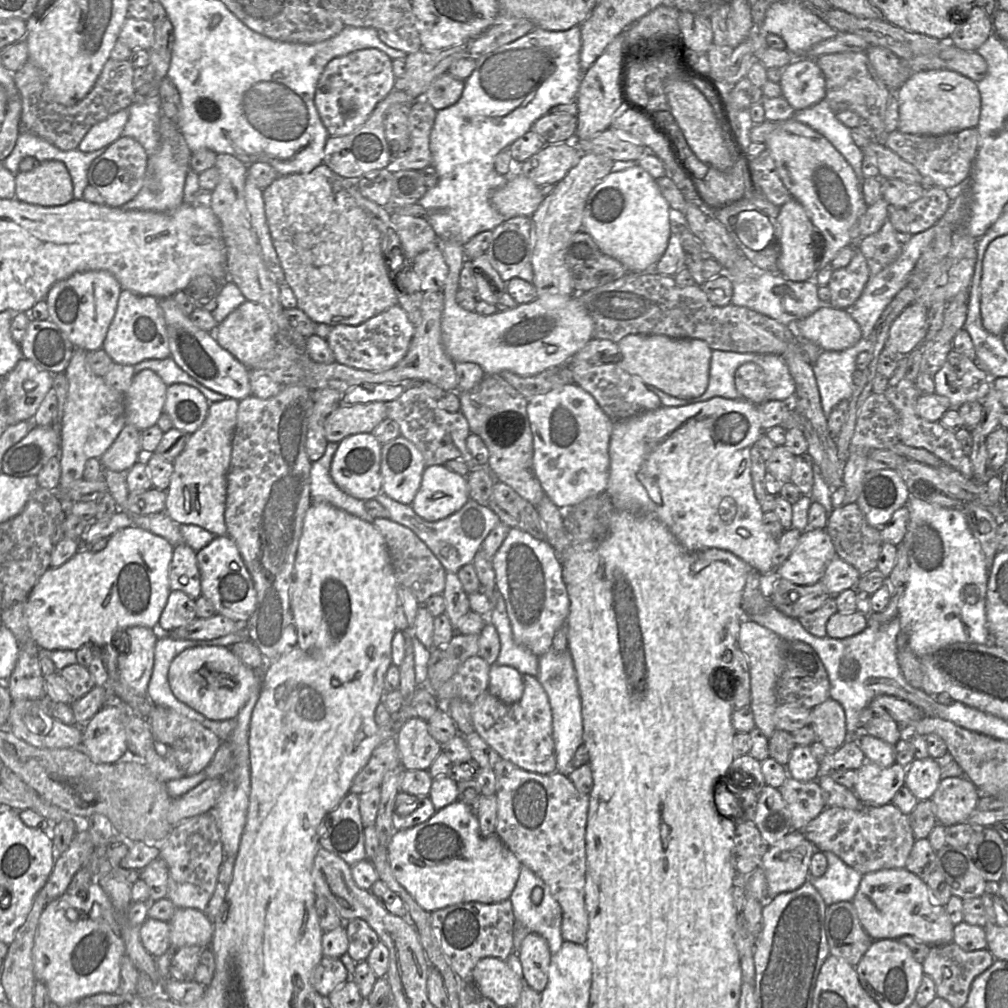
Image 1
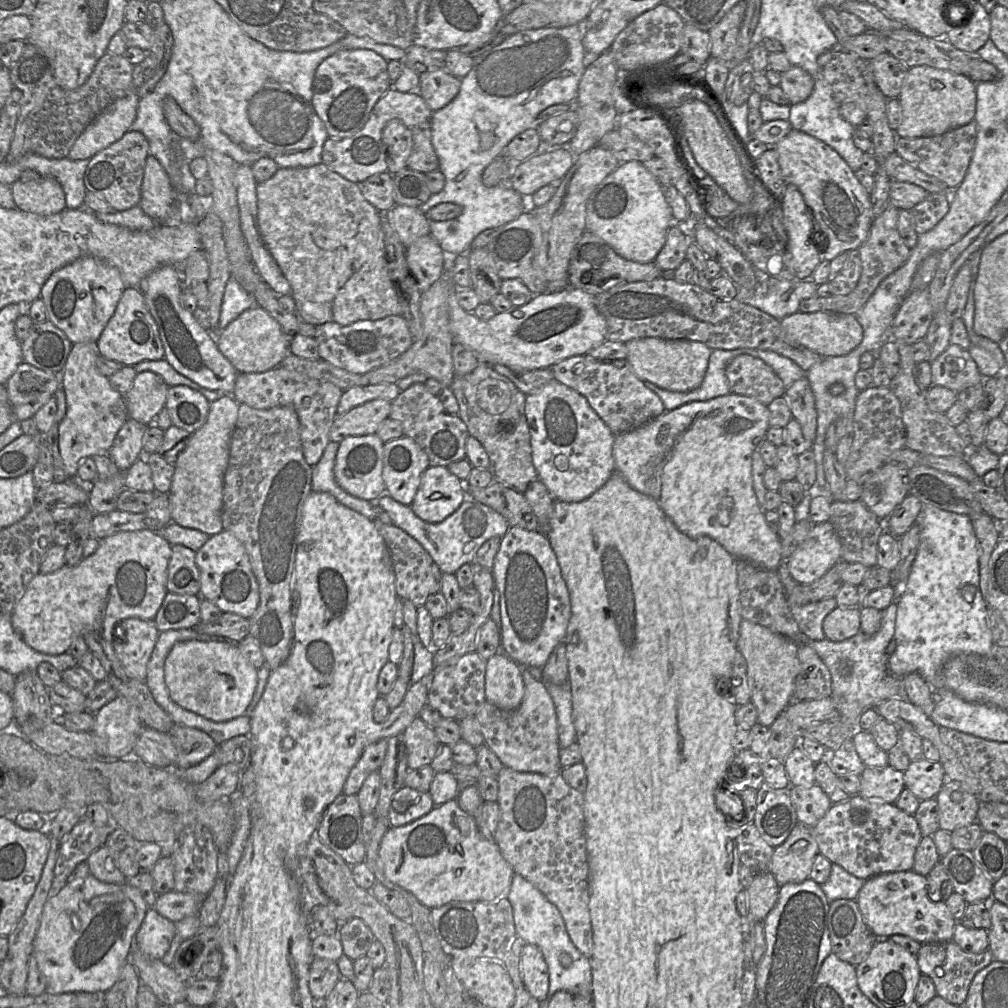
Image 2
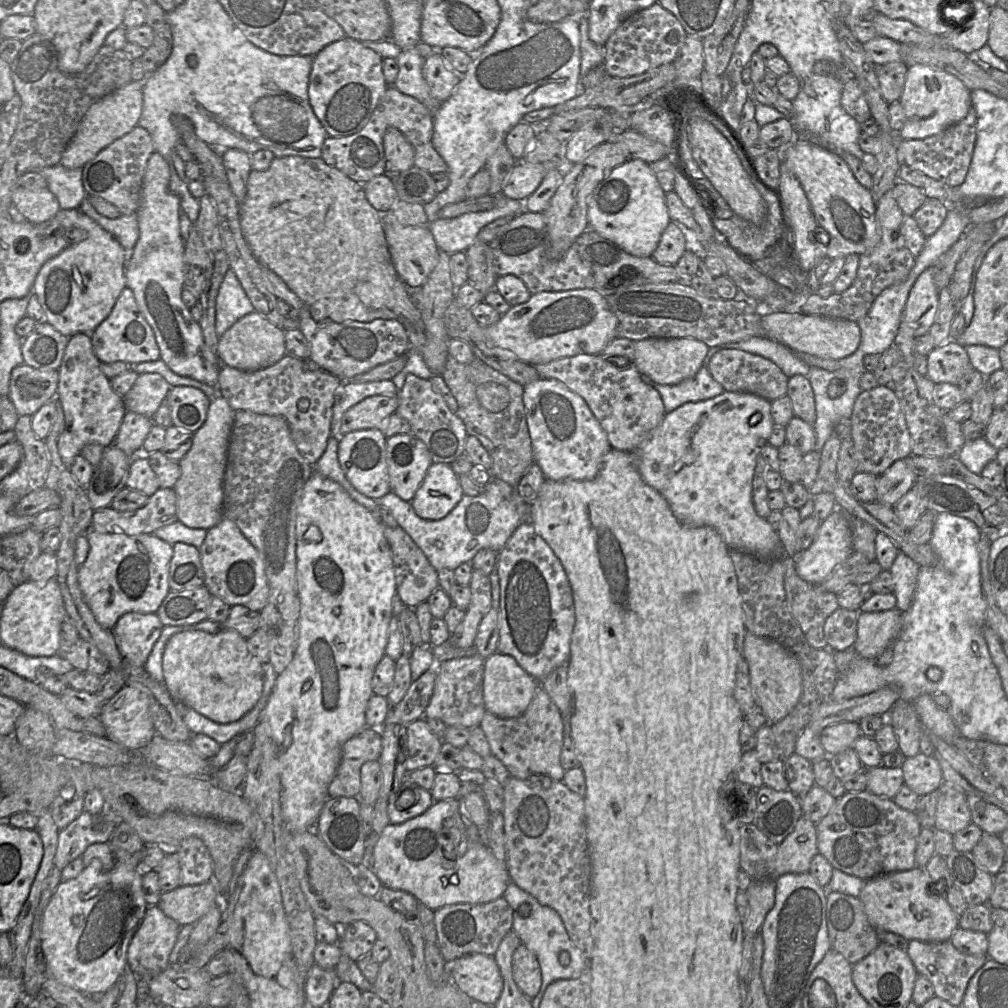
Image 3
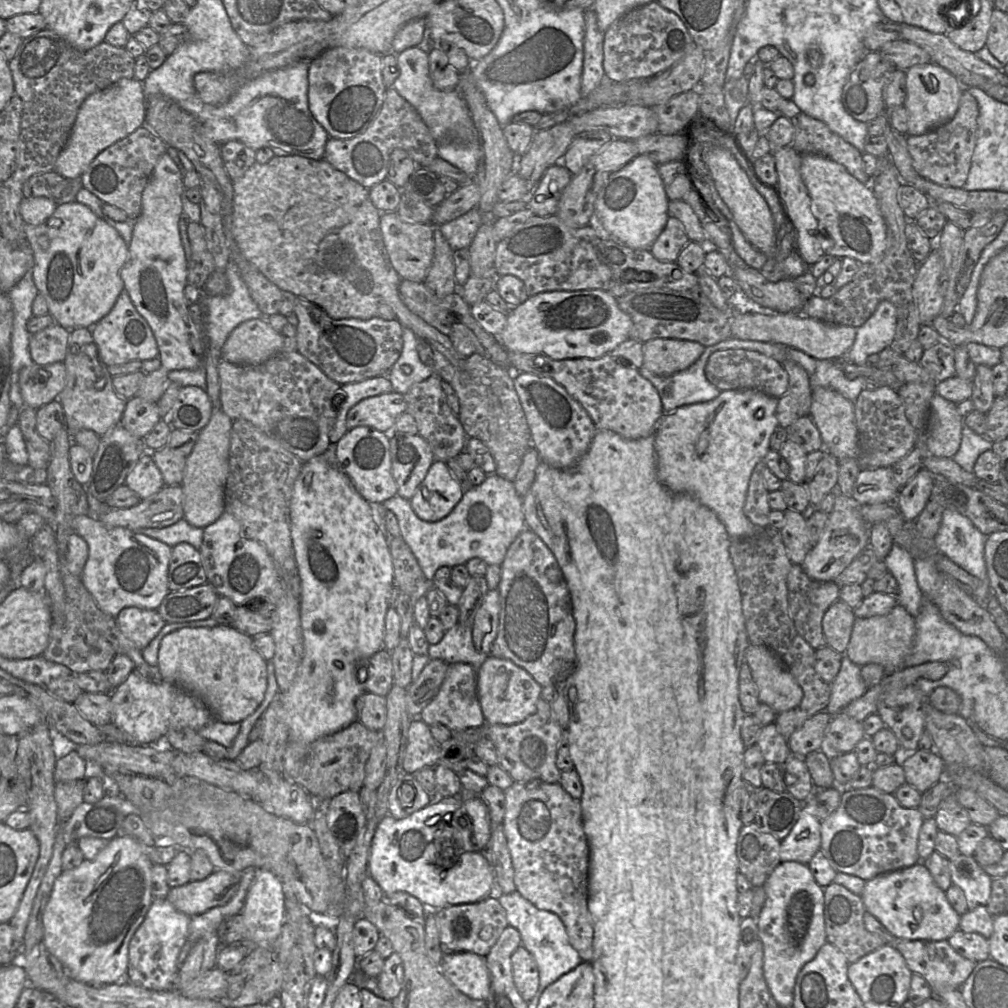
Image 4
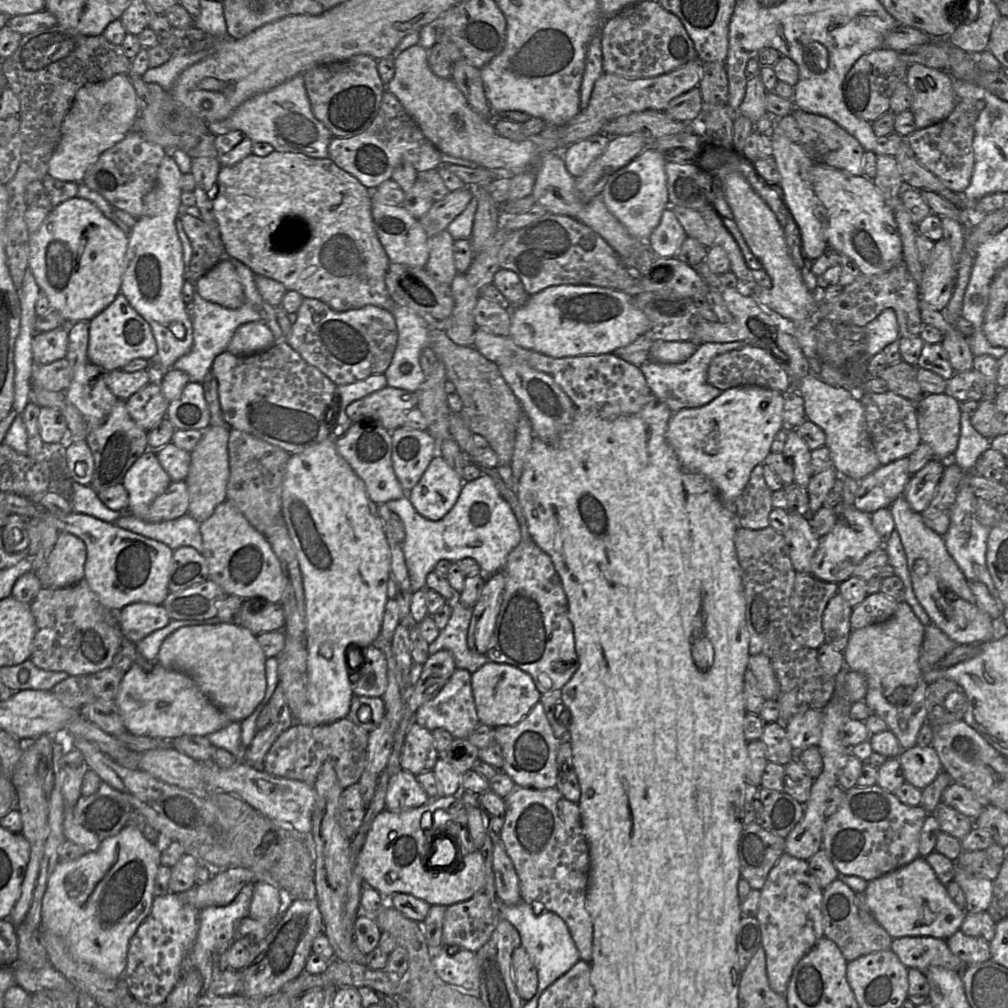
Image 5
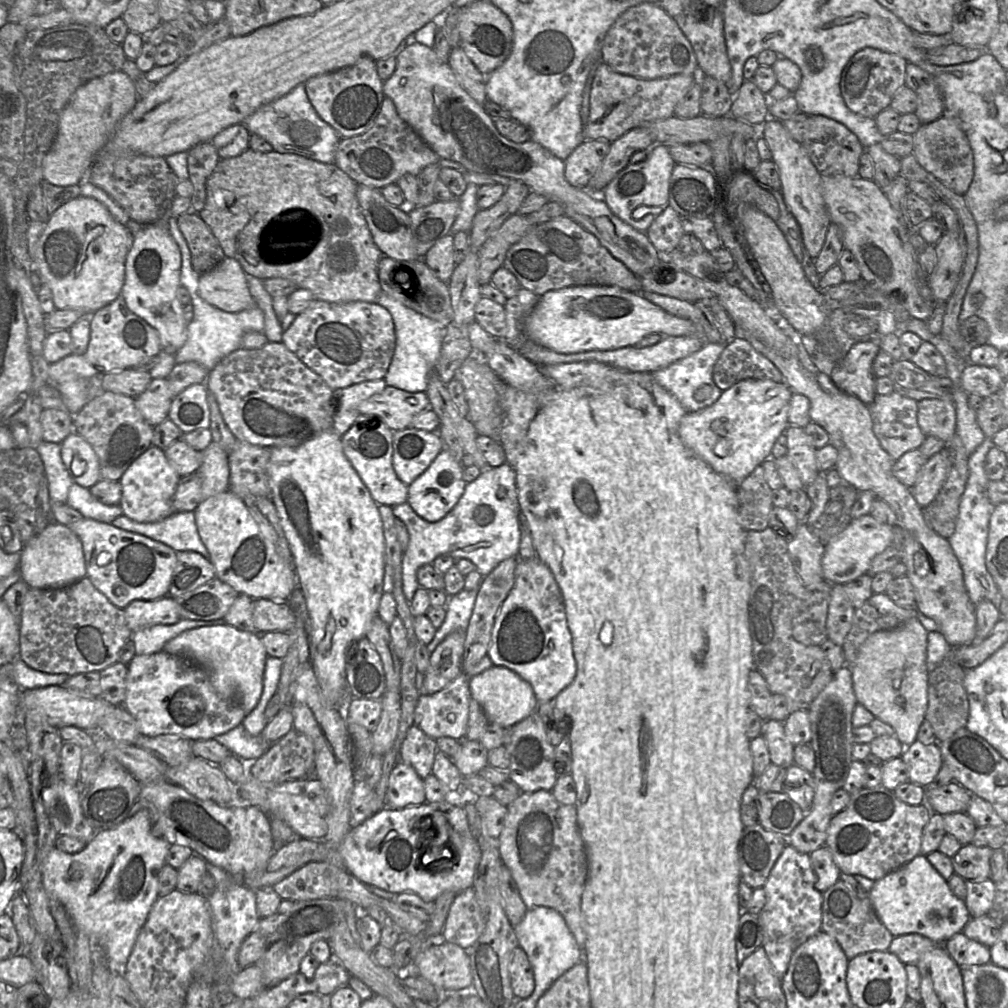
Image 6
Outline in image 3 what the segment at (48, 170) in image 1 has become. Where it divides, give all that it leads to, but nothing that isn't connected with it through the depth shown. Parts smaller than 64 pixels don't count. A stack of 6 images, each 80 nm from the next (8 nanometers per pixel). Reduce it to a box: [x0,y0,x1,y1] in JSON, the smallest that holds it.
[12,186,60,224]

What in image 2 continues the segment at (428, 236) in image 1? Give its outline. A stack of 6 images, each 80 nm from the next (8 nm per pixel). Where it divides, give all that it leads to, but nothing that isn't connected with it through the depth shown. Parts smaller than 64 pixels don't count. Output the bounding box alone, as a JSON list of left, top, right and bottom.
[388,204,431,248]

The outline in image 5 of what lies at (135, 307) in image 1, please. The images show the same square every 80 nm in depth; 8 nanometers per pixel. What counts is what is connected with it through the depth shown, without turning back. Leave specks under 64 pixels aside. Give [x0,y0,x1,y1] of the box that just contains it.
[87,293,157,372]

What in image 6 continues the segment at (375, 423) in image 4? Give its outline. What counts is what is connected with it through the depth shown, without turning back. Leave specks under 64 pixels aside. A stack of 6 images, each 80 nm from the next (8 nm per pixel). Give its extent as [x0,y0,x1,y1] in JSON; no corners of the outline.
[358,386,430,432]

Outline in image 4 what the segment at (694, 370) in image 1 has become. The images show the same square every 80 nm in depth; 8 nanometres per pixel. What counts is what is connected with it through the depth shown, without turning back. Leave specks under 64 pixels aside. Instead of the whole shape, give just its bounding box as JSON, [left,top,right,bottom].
[643,338,705,376]

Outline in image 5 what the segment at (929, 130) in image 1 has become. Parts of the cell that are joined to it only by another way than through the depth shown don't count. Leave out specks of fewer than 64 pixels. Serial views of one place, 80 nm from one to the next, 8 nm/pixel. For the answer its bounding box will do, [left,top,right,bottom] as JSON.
[906,64,957,129]

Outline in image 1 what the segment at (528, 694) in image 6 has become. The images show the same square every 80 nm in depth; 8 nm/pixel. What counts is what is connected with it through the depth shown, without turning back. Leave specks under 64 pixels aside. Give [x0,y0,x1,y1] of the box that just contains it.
[488,665,524,704]

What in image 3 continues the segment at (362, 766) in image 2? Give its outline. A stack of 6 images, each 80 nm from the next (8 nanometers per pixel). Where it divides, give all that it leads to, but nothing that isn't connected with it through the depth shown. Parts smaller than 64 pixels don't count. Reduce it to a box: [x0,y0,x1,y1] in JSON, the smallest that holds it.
[328,727,382,797]

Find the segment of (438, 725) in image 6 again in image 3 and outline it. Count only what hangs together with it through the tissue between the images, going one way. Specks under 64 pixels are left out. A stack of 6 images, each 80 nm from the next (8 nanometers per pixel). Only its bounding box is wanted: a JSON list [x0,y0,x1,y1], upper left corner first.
[424,655,486,729]

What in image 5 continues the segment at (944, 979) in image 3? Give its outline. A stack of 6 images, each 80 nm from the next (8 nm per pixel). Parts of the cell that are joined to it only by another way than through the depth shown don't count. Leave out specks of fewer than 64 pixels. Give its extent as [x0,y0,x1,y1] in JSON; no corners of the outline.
[890,936,967,973]

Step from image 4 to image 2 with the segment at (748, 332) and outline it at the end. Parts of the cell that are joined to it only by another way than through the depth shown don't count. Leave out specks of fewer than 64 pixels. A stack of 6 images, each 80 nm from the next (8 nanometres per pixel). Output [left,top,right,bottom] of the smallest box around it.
[780,311,863,357]

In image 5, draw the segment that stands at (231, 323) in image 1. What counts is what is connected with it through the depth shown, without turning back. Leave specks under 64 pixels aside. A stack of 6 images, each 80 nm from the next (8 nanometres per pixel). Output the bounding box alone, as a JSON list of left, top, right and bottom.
[226,322,274,356]

